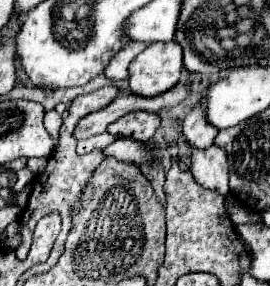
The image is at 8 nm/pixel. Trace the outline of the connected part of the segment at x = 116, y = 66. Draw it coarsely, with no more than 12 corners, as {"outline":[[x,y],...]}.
{"outline":[[130,43],[120,51],[104,75],[126,79],[130,61],[144,49],[144,43]]}

